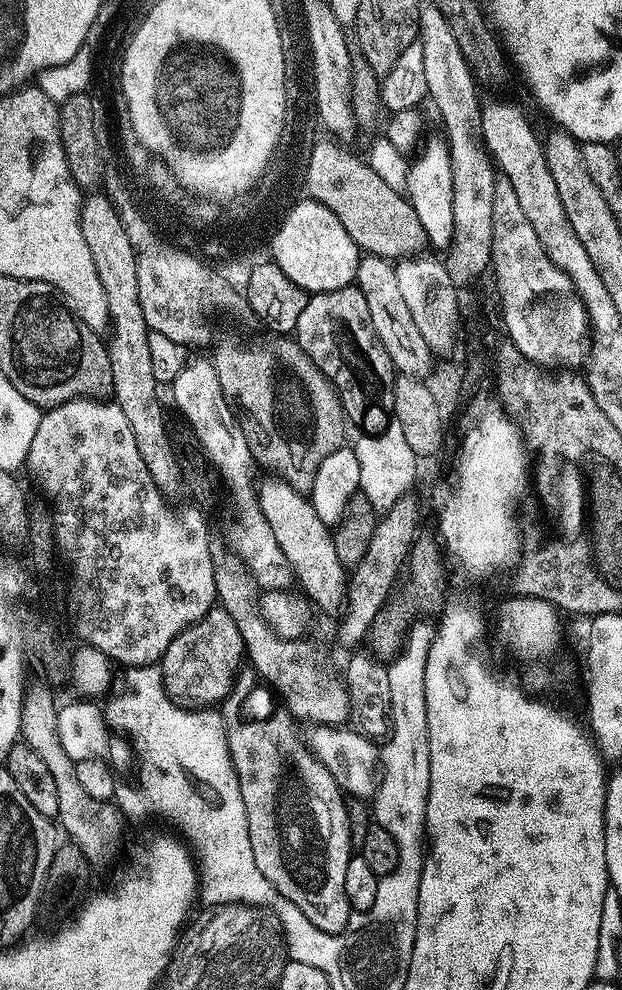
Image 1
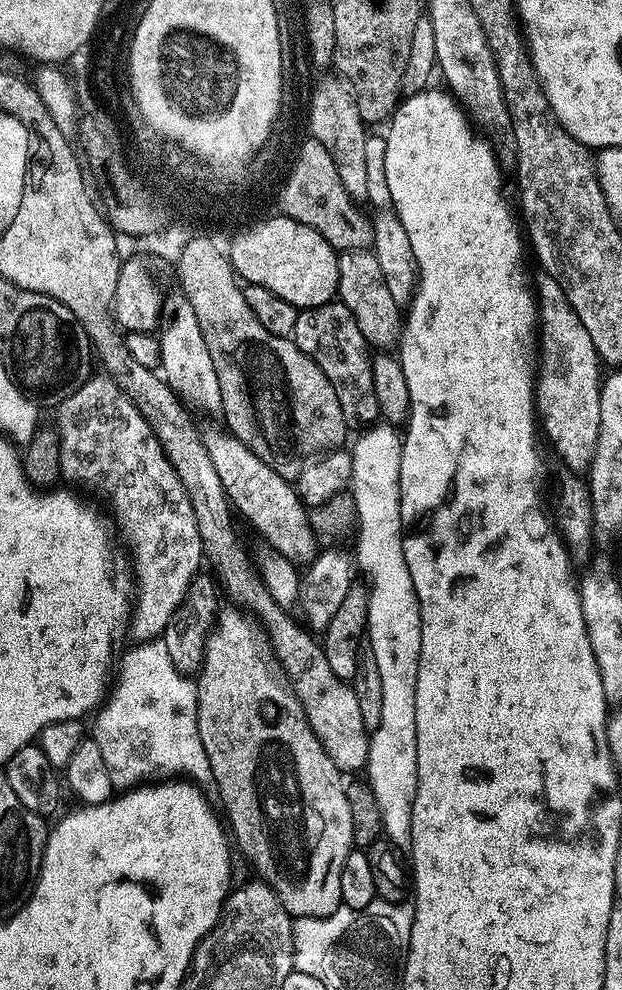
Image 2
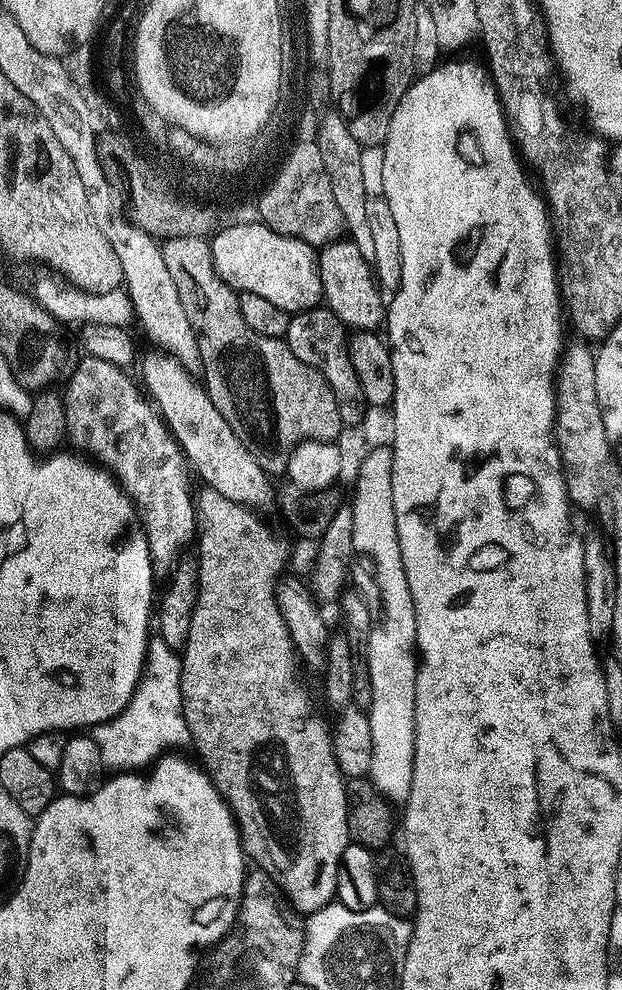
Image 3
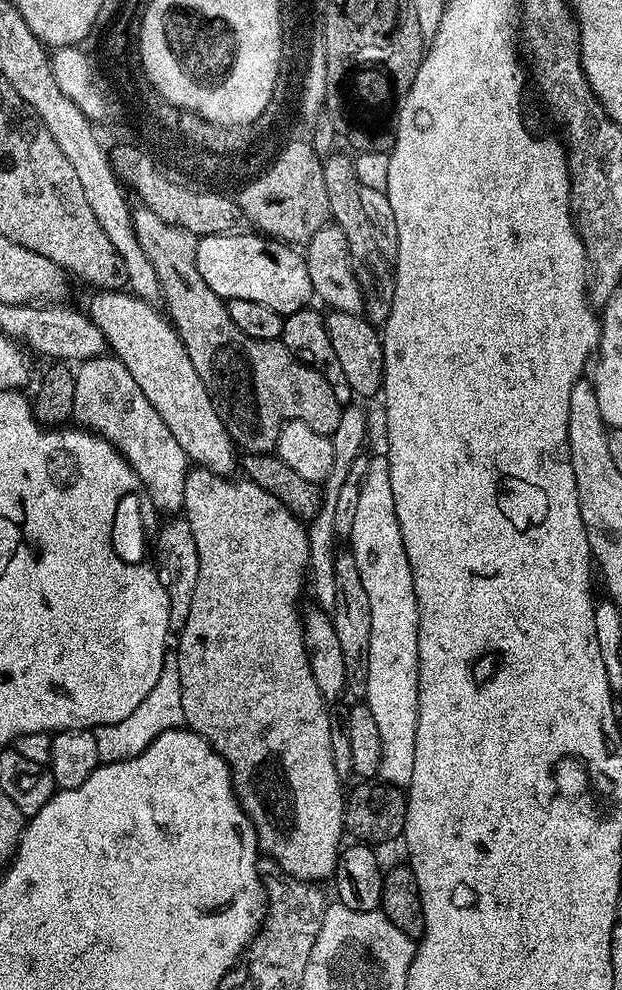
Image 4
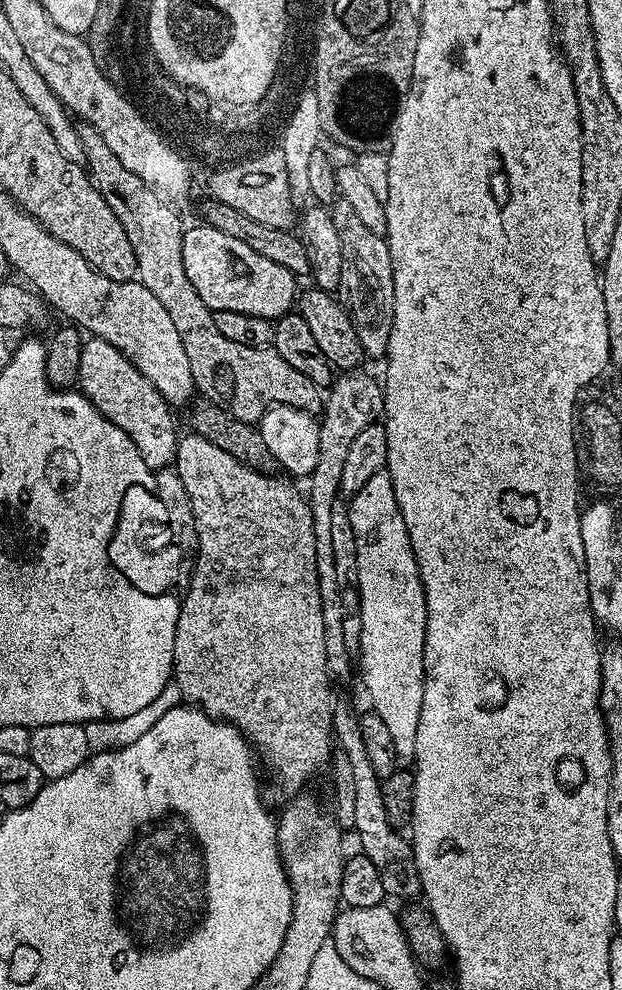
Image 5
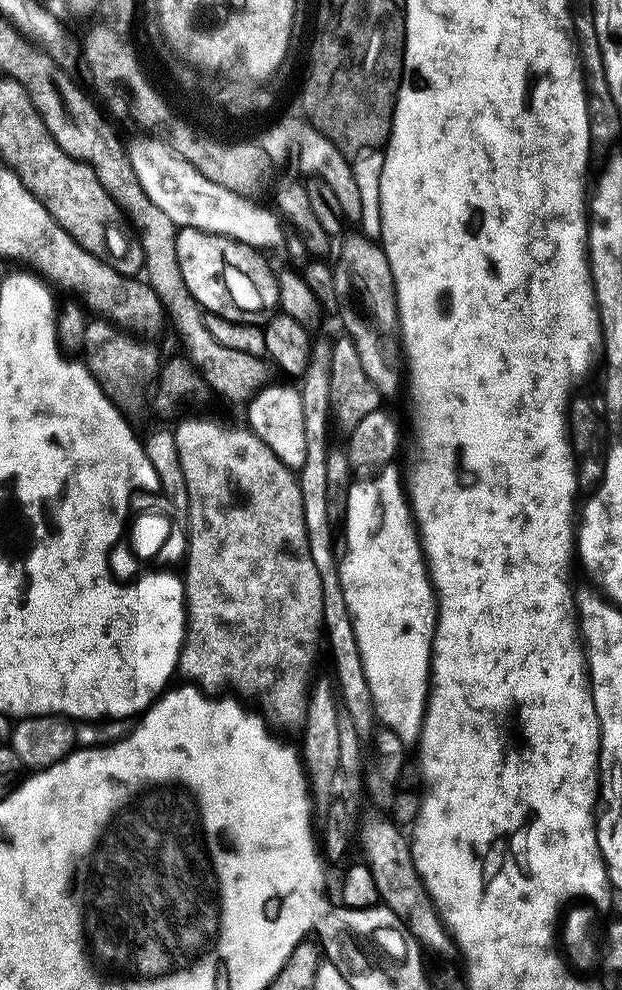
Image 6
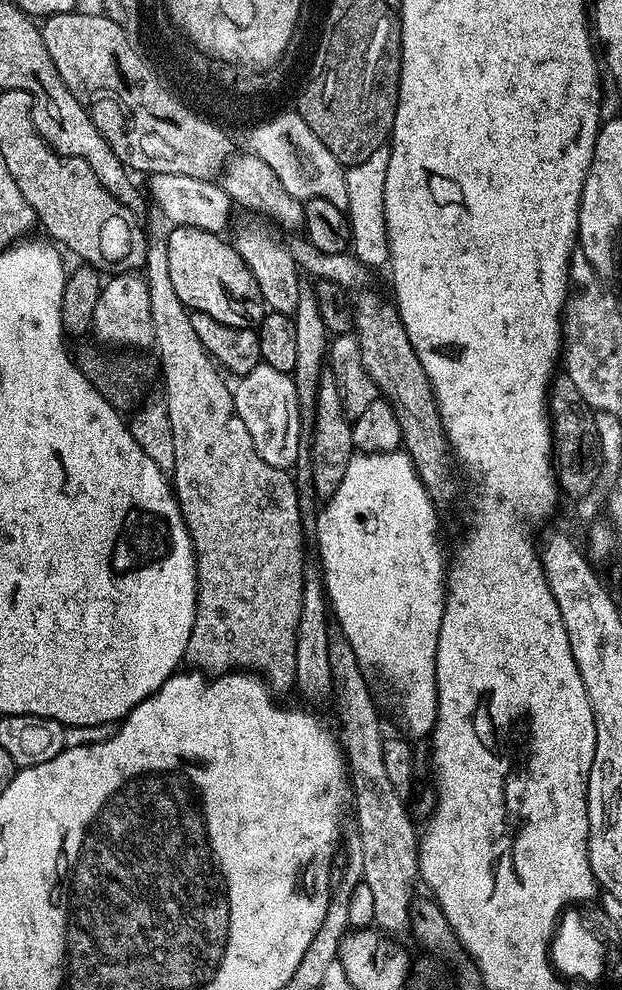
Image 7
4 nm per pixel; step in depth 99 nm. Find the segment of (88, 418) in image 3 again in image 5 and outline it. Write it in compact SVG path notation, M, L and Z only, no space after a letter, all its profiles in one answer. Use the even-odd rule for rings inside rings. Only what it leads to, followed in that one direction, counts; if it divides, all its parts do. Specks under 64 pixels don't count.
M99 338L84 340L82 362L78 366L78 388L110 423L128 435L138 454L142 454L147 468L159 470L169 467L175 461L178 431L176 432L176 424L172 421L173 409L162 398L162 394L158 394L150 378L146 378L118 349L110 346L110 342Z

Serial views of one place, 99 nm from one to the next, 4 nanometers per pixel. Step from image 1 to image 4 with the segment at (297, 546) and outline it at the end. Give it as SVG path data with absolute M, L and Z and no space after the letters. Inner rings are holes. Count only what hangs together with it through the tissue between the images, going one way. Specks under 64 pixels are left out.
M100 290L95 295L86 307L86 314L94 326L102 330L105 343L116 359L130 370L134 382L138 382L138 390L146 394L150 406L154 406L162 422L170 426L170 434L178 438L178 446L182 446L189 461L201 468L209 468L218 476L228 476L231 468L238 464L238 456L236 460L232 453L234 441L228 435L206 386L202 386L202 378L198 378L198 370L194 370L194 362L190 362L190 354L186 354L186 346L175 327L155 303L131 291Z

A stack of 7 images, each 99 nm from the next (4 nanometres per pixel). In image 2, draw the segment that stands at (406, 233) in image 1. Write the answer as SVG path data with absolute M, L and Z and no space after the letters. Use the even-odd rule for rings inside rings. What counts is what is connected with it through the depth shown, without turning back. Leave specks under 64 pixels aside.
M308 138L303 141L295 163L279 189L279 194L279 211L291 220L298 220L318 230L333 248L356 250L363 245L360 244L363 240L369 239L369 225L360 221L360 216L356 213L357 201L339 177L334 158L330 158L326 146L322 146L316 140Z

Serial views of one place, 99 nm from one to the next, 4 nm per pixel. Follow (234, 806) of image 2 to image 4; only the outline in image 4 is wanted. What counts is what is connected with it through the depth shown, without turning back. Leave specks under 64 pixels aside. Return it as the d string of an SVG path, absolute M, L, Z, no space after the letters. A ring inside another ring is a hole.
M193 467L186 478L183 515L194 534L194 546L198 550L198 578L194 582L194 598L190 598L190 614L186 614L184 627L179 629L180 641L175 641L174 655L178 666L178 678L182 690L182 714L184 724L197 732L232 769L232 788L236 792L242 810L256 828L256 843L259 851L272 859L275 867L281 868L293 880L324 882L336 870L336 862L342 851L340 839L346 836L344 826L345 789L340 789L340 772L332 757L332 720L328 717L330 704L324 700L307 660L306 643L303 641L304 622L300 608L300 591L306 588L308 567L308 529L305 521L294 513L274 494L266 494L262 486L247 478L232 480L228 476L218 476L209 468Z

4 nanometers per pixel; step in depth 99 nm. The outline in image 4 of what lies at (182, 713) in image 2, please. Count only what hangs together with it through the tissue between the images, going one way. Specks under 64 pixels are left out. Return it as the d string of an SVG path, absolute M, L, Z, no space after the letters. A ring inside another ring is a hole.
M169 654L164 658L162 674L158 682L154 682L154 690L142 698L142 702L134 710L134 714L129 714L127 718L122 718L122 722L113 724L100 724L96 727L96 741L98 742L98 754L105 764L113 764L119 760L129 760L131 756L137 756L142 750L154 742L164 732L171 728L178 728L184 724L182 714L182 690L180 689L180 679L178 678L178 666L175 655Z

